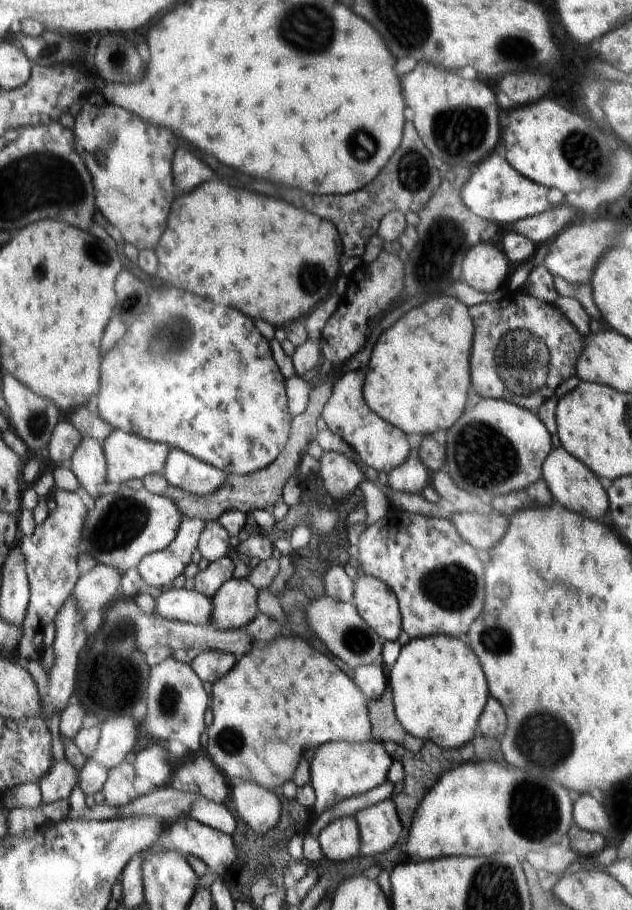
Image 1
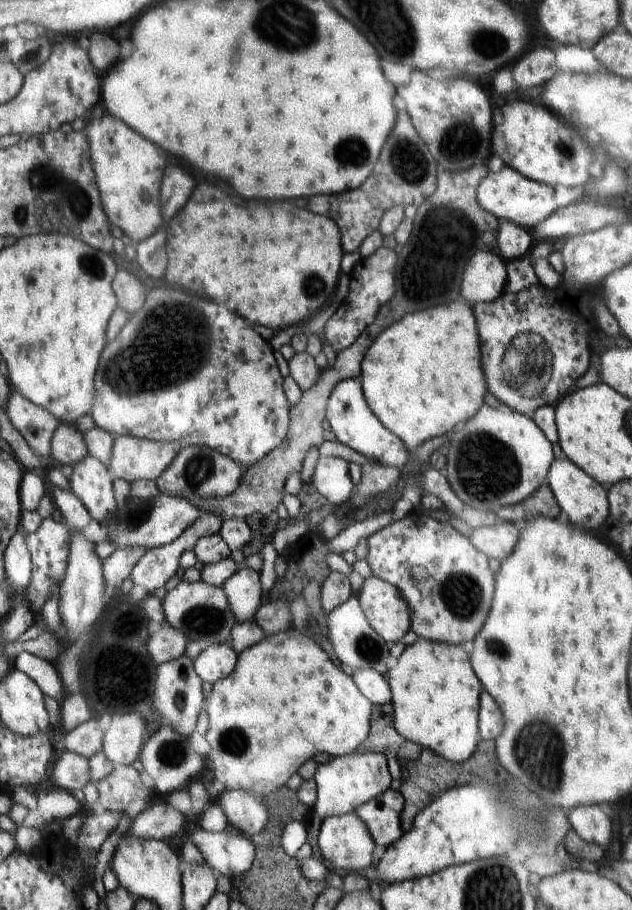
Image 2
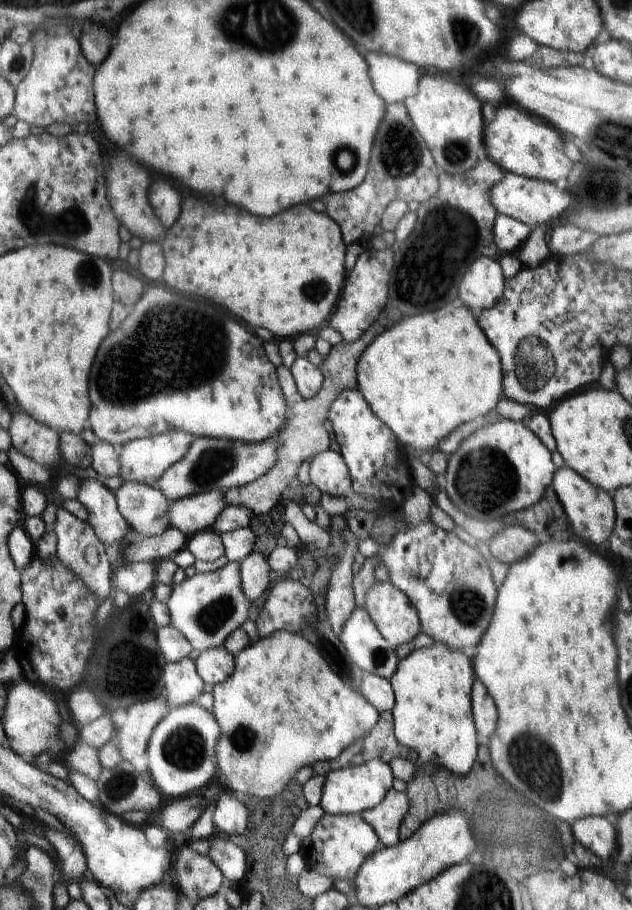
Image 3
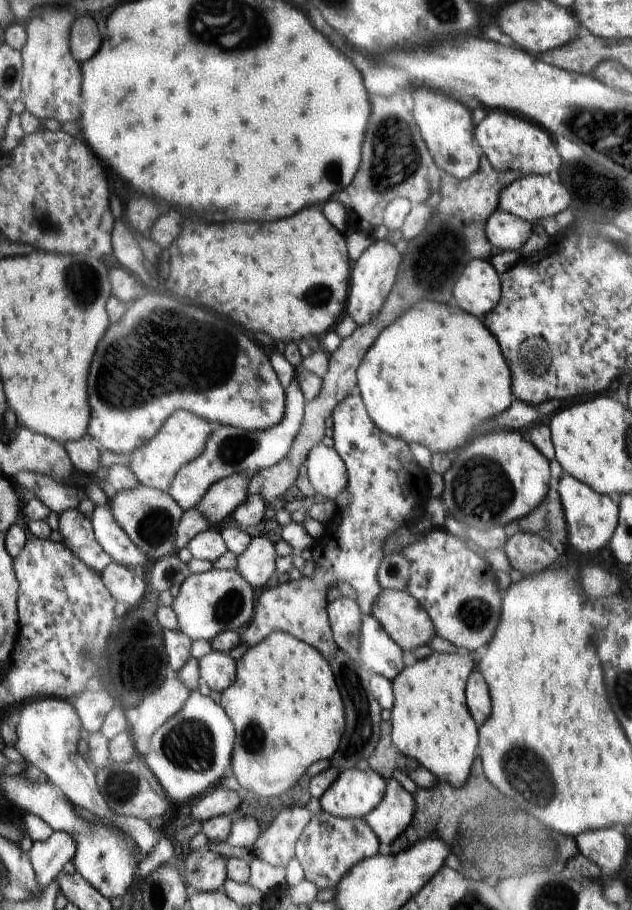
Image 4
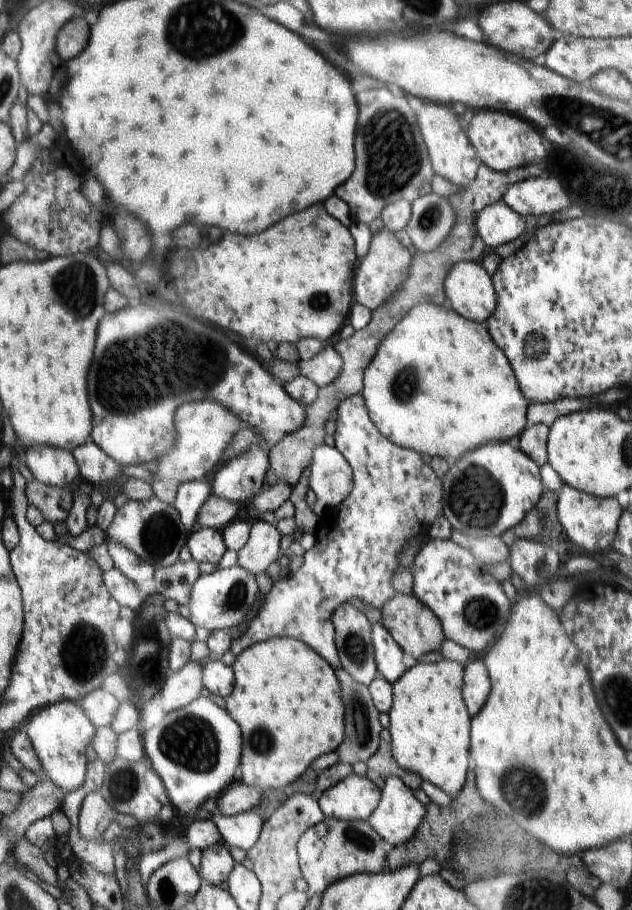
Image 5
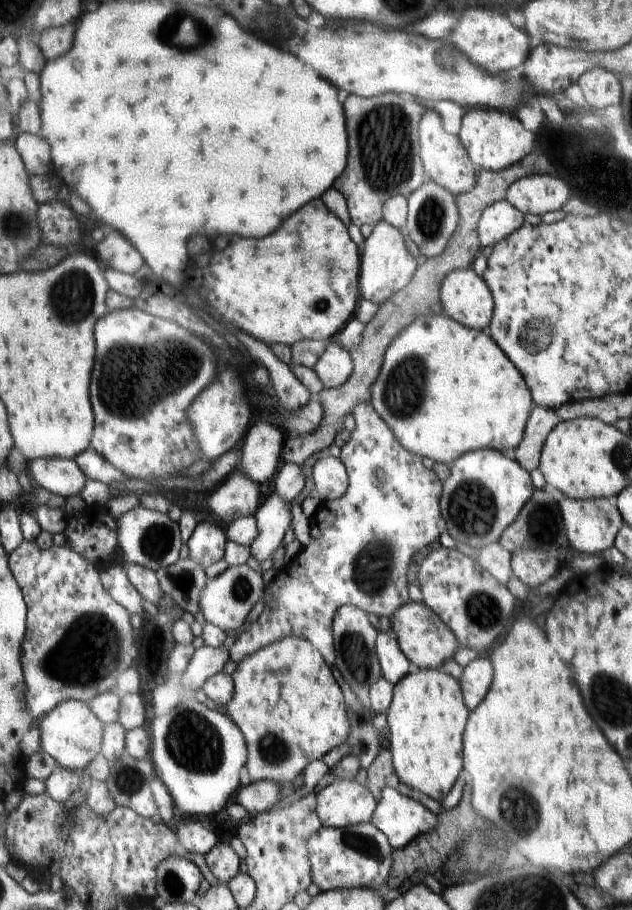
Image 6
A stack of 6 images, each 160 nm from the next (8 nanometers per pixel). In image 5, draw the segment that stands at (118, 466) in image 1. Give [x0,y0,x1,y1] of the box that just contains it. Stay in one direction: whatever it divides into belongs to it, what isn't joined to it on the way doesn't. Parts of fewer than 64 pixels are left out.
[151,400,244,505]

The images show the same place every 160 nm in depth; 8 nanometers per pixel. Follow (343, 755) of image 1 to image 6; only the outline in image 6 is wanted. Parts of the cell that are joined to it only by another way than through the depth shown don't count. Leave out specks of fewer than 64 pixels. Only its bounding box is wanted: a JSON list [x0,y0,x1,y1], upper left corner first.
[316,779,377,827]

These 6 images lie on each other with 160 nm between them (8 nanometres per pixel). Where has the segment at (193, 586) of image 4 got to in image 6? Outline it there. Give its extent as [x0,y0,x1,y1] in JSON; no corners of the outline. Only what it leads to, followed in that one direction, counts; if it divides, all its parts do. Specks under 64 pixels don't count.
[199,563,265,632]

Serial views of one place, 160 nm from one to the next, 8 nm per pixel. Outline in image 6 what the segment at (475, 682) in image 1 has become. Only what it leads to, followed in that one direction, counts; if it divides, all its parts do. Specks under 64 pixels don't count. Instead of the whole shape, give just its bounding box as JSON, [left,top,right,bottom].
[384,669,468,802]

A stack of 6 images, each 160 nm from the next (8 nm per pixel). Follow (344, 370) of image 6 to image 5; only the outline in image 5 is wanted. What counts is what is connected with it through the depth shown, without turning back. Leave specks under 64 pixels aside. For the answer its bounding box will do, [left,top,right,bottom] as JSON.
[299,345,343,388]

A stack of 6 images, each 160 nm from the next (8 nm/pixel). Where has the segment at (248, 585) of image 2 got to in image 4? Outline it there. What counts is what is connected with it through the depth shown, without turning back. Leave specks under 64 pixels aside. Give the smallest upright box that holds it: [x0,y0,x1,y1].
[237,536,276,586]

